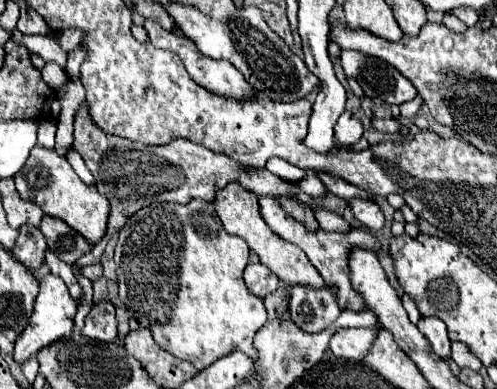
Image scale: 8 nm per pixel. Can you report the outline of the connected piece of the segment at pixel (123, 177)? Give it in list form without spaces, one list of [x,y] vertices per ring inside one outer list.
[[[86,102],[80,104],[80,108],[74,116],[74,150],[84,158],[88,170],[96,178],[98,192],[104,198],[108,198],[108,202],[110,202],[110,216],[108,216],[106,236],[93,247],[90,254],[82,256],[72,265],[73,273],[83,289],[82,297],[77,304],[74,331],[79,331],[84,326],[84,319],[93,305],[92,283],[81,275],[79,269],[83,266],[100,263],[110,238],[116,236],[120,232],[120,228],[126,224],[126,220],[144,206],[150,206],[150,204],[156,204],[156,202],[188,204],[194,198],[202,198],[202,200],[210,202],[214,198],[214,188],[216,186],[224,186],[224,184],[228,184],[228,180],[240,180],[240,184],[244,184],[244,188],[252,190],[258,196],[282,196],[282,194],[300,196],[304,204],[310,204],[312,208],[316,208],[316,220],[320,222],[320,226],[324,230],[344,232],[344,230],[350,228],[350,224],[342,216],[316,206],[308,194],[300,192],[298,188],[294,188],[292,184],[280,180],[278,176],[270,174],[264,168],[260,168],[260,170],[258,168],[244,168],[242,164],[234,162],[234,160],[228,160],[226,156],[216,154],[216,152],[212,152],[212,150],[208,150],[200,144],[188,142],[184,138],[174,138],[164,146],[148,146],[148,144],[142,144],[142,142],[132,142],[132,140],[114,136],[114,134],[104,134],[92,122]]]

